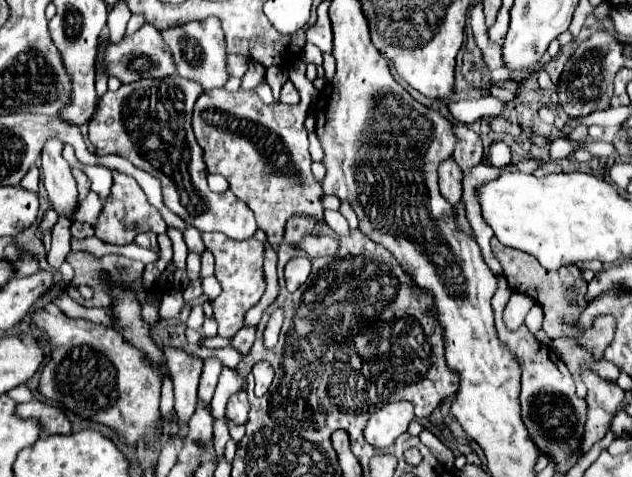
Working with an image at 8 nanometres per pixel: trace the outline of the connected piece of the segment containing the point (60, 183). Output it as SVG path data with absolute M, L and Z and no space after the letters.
M48 138L48 142L42 148L42 174L44 174L44 186L48 190L52 206L60 212L60 216L72 218L72 212L76 210L76 180L72 176L70 164L62 158L64 142L58 138Z

